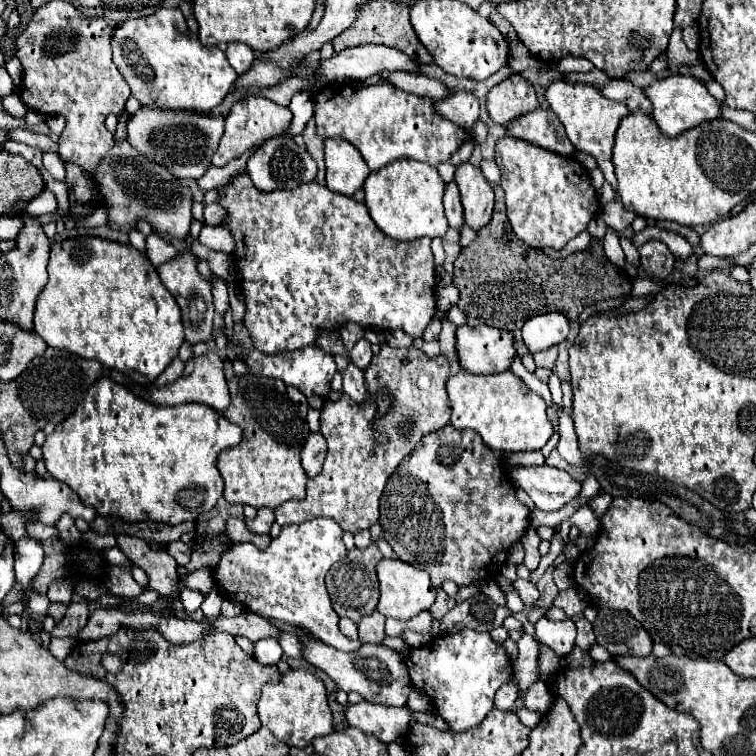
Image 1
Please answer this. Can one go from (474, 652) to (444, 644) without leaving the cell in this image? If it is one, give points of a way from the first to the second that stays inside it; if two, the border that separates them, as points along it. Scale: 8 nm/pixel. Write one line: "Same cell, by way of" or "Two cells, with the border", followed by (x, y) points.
Same cell, by way of (477, 657), (455, 664)

